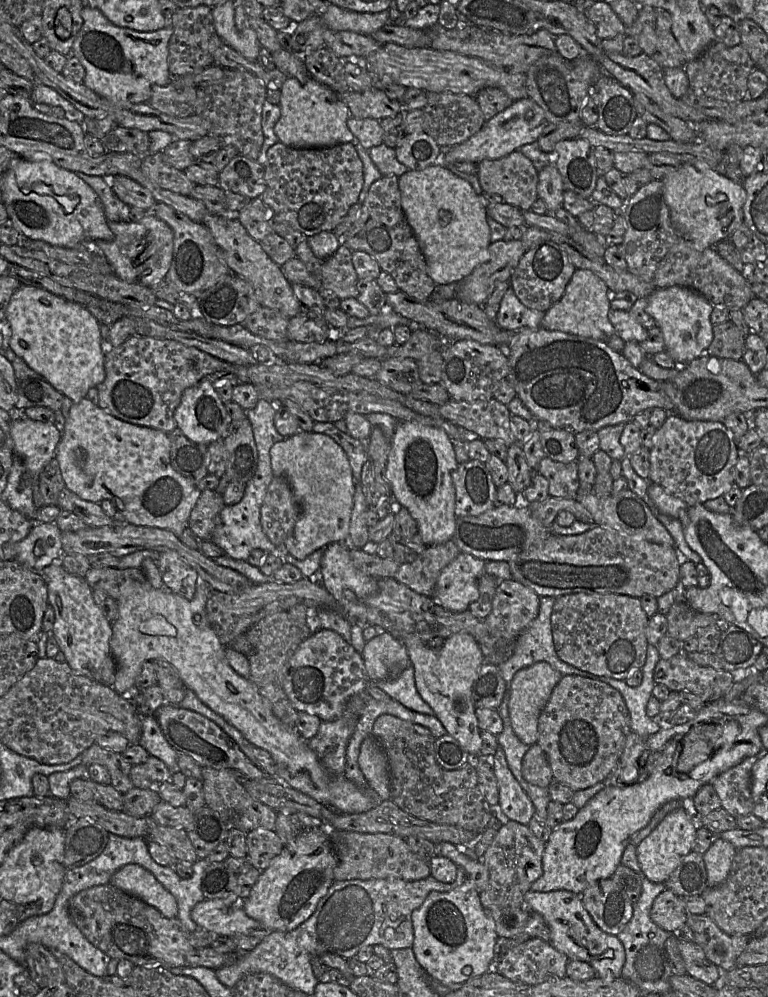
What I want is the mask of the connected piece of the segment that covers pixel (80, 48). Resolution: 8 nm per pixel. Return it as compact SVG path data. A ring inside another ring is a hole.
M86 5L83 24L72 53L85 69L83 84L117 105L147 103L153 86L166 86L171 81L168 67L172 26L154 32L135 31L113 24L99 9Z

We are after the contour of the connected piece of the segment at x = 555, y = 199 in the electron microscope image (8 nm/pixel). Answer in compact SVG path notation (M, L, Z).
M552 161L538 172L537 193L538 198L545 203L548 213L553 214L562 207L563 180Z

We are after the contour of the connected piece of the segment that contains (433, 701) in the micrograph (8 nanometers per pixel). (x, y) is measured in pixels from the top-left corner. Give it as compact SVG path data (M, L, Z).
M466 632L448 637L438 650L428 648L413 634L395 637L405 646L411 666L414 668L415 685L419 695L432 708L447 731L471 755L480 755L482 746L481 730L472 702L472 688L485 659L475 638Z

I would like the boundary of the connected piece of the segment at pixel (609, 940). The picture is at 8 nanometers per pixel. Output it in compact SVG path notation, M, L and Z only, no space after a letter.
M566 890L550 892L527 891L524 904L530 911L545 919L550 928L550 943L569 960L579 960L593 967L596 975L605 980L622 977L625 949L616 935L603 932L584 908L581 896Z

